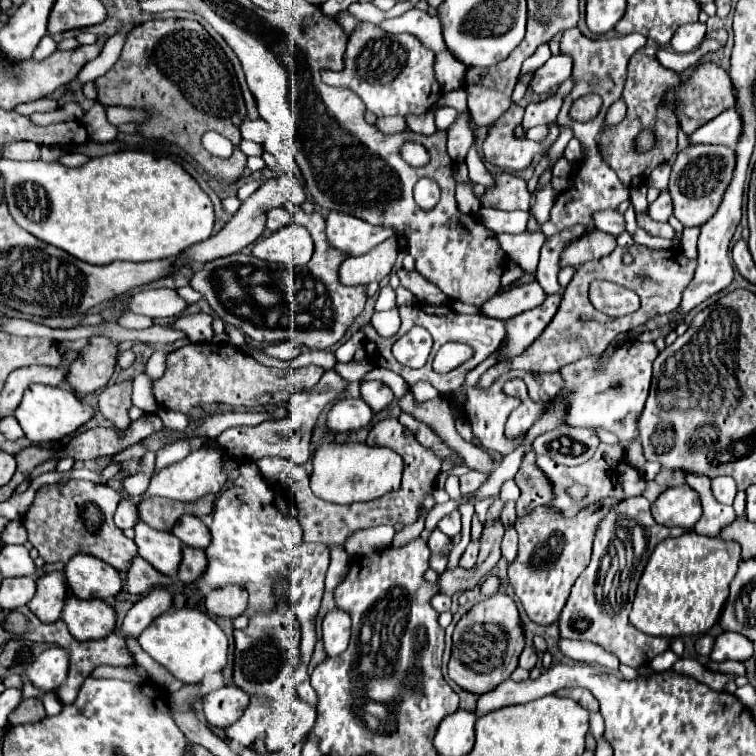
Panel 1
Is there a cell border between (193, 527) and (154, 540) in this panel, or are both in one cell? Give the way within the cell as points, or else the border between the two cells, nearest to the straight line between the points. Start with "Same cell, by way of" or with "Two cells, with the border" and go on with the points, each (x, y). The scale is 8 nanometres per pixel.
Two cells, with the border (171, 532), (174, 535), (176, 535), (178, 539), (180, 539), (180, 541), (183, 543), (183, 546)

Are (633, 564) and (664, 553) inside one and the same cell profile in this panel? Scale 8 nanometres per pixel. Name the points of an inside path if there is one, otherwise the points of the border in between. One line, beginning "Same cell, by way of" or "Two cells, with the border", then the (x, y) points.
Two cells, with the border (668, 637), (648, 635), (636, 629), (630, 623), (629, 614), (640, 577), (654, 549), (664, 539), (681, 537), (687, 530)

